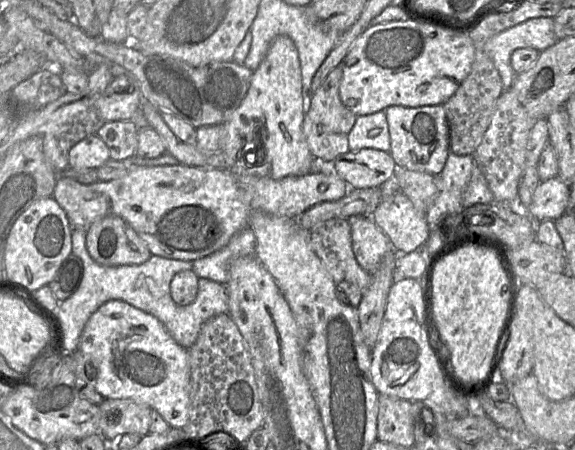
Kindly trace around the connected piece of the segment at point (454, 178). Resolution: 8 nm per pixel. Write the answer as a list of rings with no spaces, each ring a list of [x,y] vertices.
[[[450,152],[442,172],[439,175],[433,175],[436,177],[437,192],[426,212],[426,221],[429,229],[434,229],[447,216],[457,214],[464,209],[462,195],[470,180],[473,167],[474,160],[472,156],[460,156]]]

